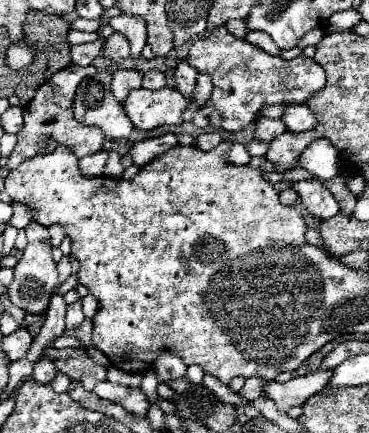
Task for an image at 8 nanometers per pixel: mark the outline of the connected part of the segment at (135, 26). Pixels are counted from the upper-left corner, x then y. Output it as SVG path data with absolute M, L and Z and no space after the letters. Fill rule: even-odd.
M113 17L109 25L127 37L129 47L131 47L131 59L141 57L141 51L147 43L147 29L143 29L143 21L135 21L135 17Z

